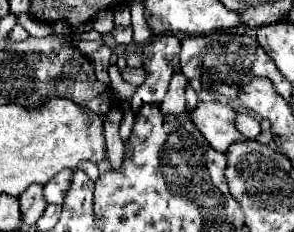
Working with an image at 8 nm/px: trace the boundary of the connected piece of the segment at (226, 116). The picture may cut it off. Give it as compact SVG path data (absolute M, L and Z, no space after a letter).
M200 101L198 107L192 111L192 123L196 123L204 139L220 153L226 153L230 143L246 139L234 127L234 117L236 111L218 101L210 101L210 103Z

